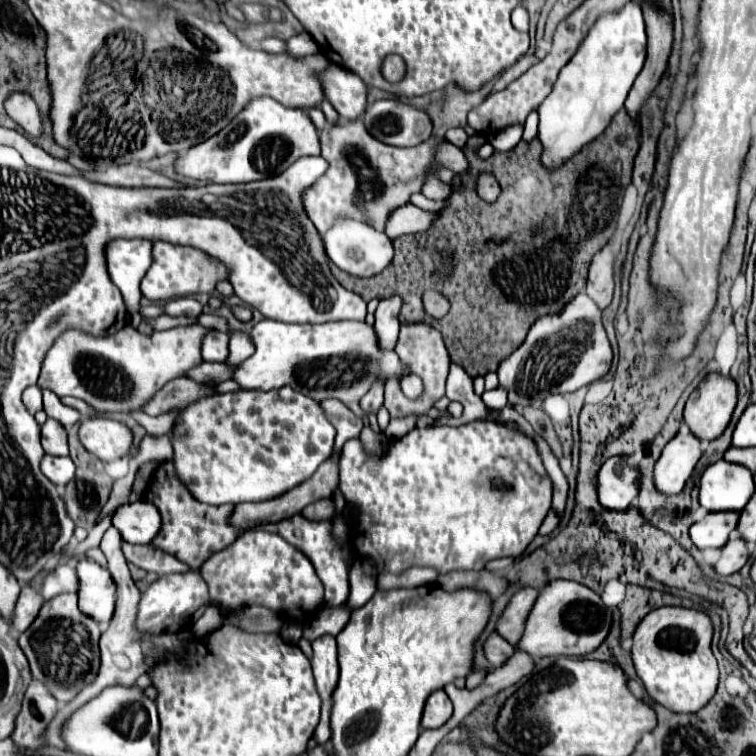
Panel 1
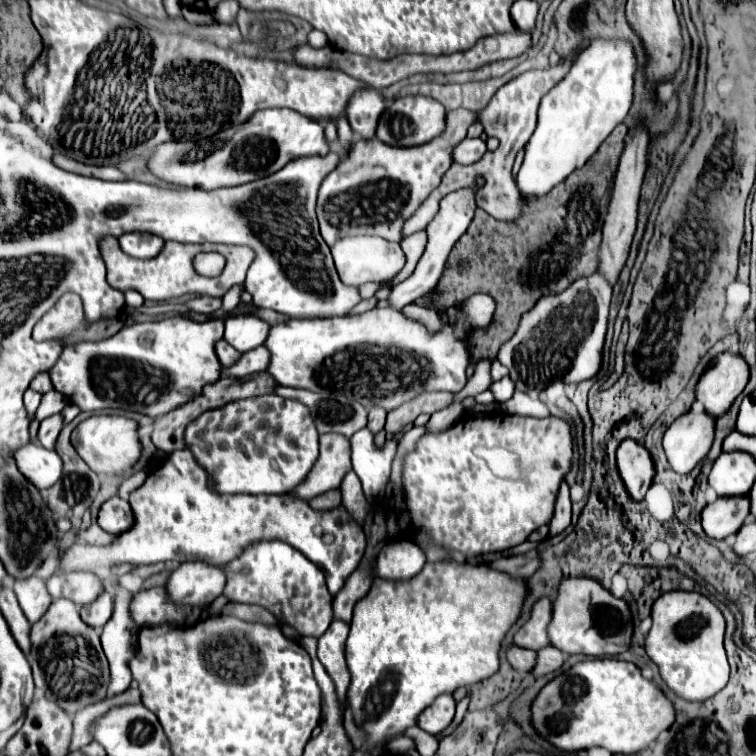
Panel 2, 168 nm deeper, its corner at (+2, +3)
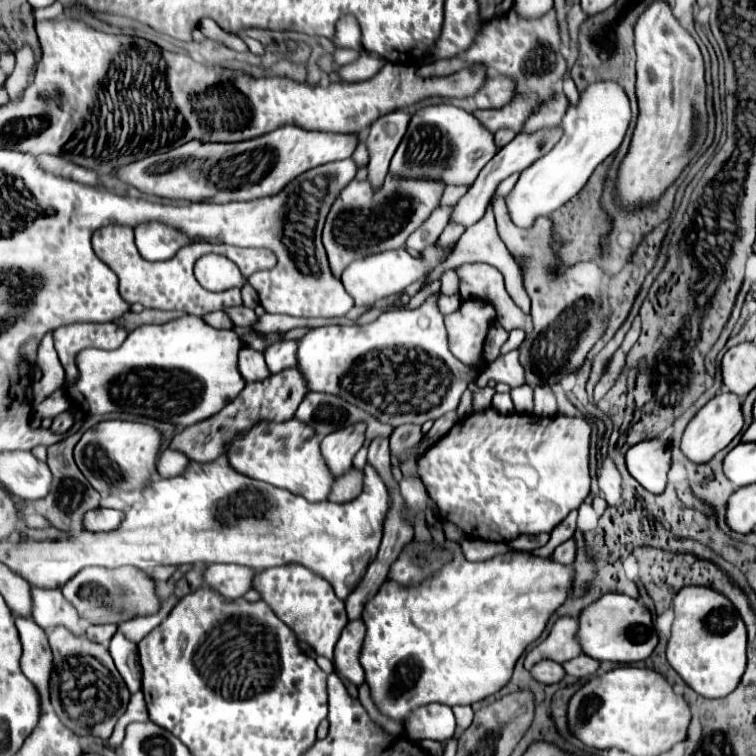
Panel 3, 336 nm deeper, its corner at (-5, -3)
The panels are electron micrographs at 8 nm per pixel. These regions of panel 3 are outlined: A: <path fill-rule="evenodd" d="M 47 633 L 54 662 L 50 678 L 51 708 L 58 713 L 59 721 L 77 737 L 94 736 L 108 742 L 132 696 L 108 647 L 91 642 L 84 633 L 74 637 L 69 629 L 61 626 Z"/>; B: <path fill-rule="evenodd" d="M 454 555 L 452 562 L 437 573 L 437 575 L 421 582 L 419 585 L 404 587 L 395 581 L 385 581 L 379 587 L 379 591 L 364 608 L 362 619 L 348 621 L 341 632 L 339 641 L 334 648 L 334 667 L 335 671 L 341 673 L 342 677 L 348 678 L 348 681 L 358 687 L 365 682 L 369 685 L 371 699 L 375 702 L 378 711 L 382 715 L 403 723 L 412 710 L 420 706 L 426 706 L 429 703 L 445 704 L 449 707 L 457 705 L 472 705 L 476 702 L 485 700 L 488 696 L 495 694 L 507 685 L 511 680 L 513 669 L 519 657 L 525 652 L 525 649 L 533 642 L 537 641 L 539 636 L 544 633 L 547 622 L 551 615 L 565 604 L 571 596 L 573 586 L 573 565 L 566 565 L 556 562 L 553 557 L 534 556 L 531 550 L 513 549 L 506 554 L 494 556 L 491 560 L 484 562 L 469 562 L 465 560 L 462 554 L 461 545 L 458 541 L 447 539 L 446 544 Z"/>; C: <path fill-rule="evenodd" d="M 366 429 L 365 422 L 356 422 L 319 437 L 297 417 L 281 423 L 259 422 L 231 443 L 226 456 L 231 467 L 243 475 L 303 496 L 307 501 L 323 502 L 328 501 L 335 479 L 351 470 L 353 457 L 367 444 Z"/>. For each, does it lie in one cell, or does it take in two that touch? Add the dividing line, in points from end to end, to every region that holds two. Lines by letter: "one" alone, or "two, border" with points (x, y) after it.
A: one
B: two, border (362, 619), (366, 630), (359, 653), (359, 661), (363, 668), (365, 681)
C: two, border (322, 437), (319, 451), (330, 473), (335, 478)

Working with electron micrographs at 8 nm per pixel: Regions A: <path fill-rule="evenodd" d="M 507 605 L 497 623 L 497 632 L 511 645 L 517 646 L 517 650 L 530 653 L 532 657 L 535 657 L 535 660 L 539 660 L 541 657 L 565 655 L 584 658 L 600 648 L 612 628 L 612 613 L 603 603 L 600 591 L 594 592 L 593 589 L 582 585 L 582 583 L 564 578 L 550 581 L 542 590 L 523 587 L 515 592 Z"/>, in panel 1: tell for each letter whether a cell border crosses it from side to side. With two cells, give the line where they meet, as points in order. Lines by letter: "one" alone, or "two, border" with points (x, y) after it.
A: two, border (539, 590), (533, 606), (526, 617), (522, 635), (517, 642), (517, 646)

